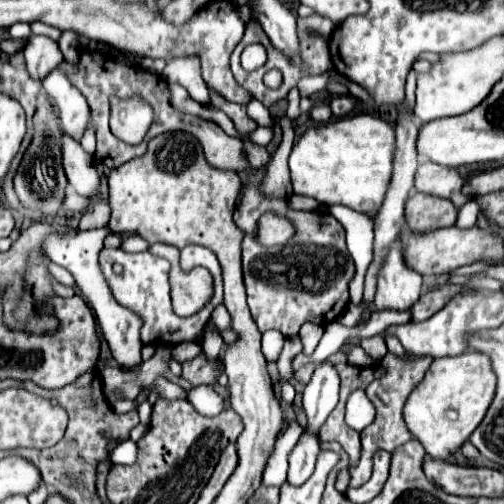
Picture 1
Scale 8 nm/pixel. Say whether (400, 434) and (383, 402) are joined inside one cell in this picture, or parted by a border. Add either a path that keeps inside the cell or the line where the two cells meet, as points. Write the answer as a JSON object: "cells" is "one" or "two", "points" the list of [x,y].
{"cells":"one","points":[[388,422]]}

